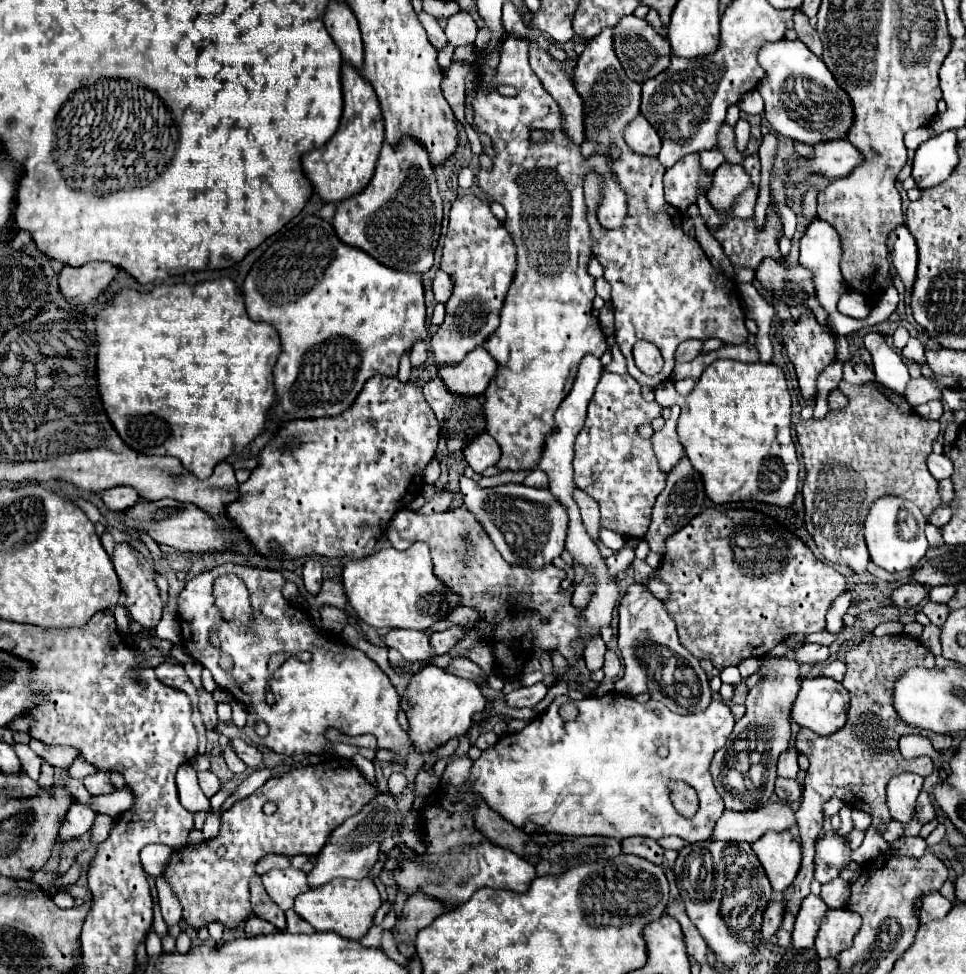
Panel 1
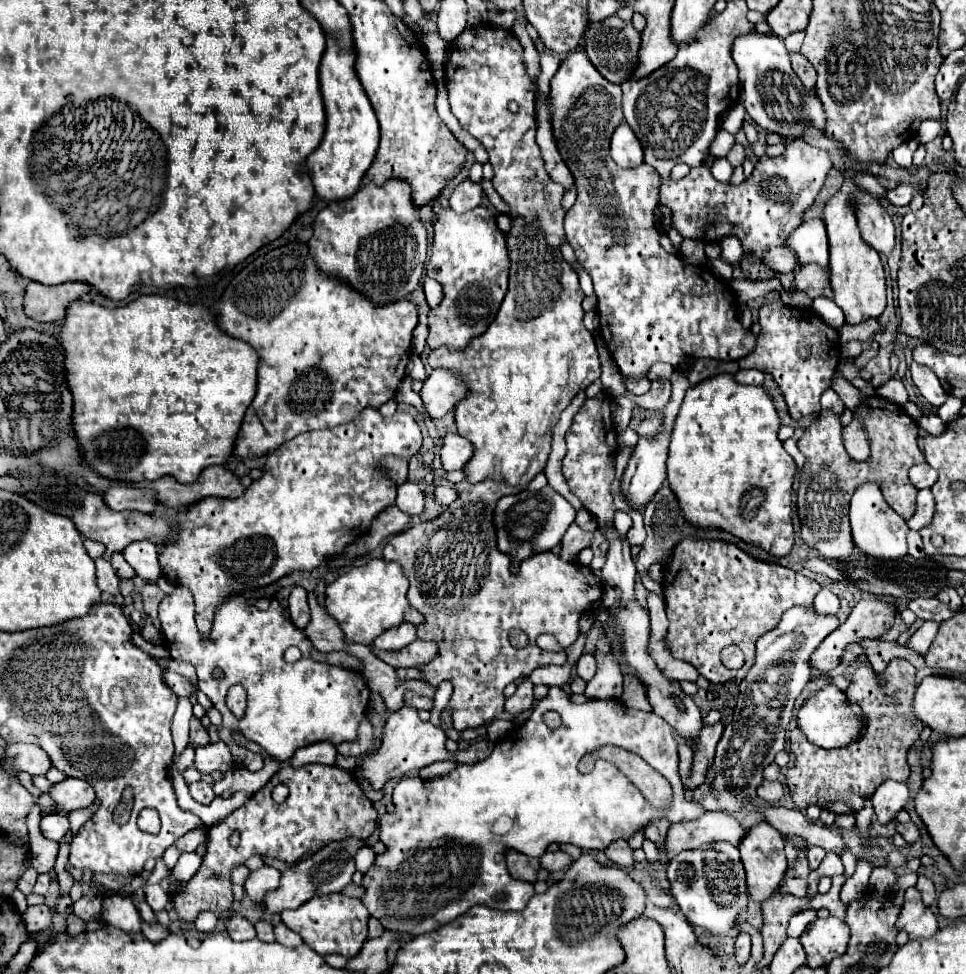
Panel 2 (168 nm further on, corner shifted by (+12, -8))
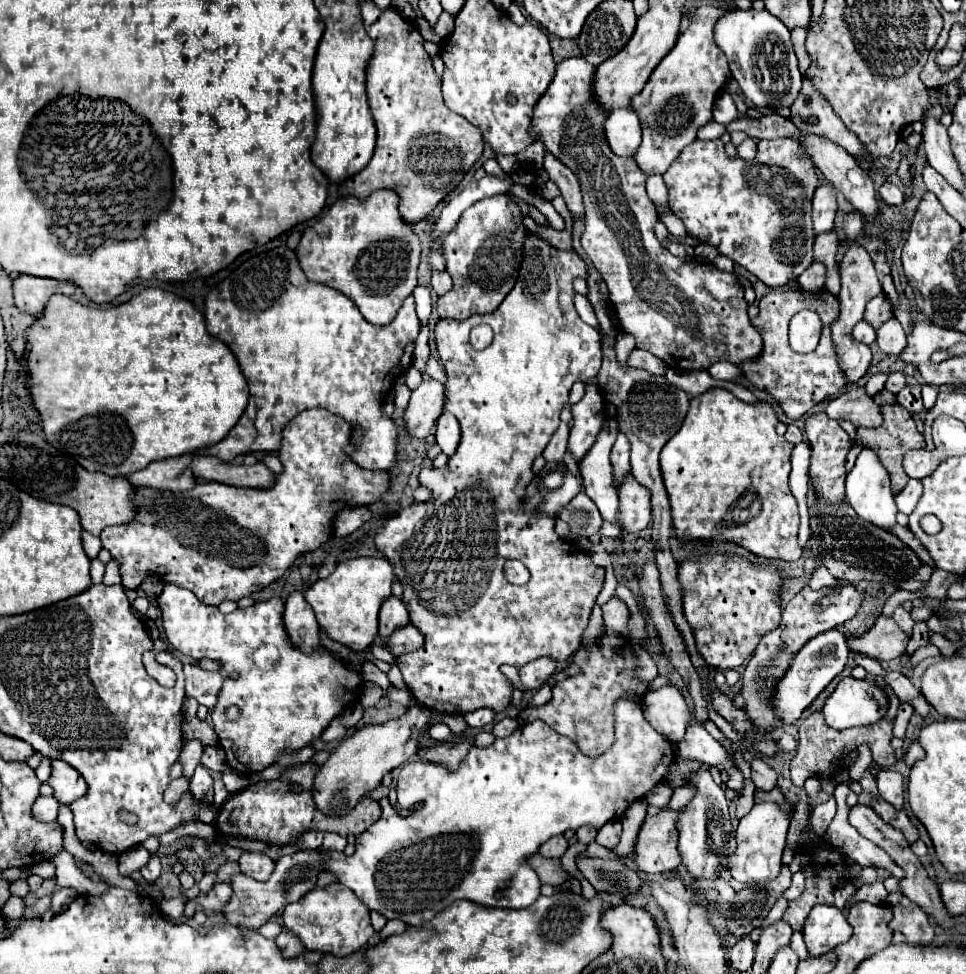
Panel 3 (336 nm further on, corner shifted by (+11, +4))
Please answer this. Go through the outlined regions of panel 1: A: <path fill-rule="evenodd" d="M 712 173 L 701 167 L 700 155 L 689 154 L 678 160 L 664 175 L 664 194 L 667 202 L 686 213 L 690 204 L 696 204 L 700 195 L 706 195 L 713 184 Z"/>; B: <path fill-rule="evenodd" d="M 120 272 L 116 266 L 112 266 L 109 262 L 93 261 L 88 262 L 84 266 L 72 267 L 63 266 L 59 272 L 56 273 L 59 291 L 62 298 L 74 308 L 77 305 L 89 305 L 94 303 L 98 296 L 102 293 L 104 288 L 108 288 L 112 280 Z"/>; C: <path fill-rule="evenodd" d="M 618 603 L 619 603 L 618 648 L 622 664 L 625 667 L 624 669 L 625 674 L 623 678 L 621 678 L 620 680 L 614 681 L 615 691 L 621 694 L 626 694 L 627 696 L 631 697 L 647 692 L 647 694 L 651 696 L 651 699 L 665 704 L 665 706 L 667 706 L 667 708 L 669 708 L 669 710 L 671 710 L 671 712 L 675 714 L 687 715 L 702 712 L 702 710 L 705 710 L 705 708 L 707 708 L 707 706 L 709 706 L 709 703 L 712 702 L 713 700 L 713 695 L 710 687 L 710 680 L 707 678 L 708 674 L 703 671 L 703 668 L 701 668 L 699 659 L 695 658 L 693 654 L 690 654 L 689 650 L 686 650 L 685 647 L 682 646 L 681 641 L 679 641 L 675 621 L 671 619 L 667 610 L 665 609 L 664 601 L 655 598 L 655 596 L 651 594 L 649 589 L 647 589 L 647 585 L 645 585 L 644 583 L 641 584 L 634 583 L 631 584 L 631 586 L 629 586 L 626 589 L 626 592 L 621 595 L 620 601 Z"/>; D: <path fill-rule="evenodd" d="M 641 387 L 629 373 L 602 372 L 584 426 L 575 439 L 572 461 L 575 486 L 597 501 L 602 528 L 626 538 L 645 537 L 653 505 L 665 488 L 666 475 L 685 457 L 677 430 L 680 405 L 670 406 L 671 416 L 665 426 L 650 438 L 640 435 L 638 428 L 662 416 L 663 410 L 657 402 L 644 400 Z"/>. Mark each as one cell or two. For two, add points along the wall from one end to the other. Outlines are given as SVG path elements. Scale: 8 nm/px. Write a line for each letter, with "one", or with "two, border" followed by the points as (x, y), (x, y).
A: one
B: one
C: one
D: two, border (650, 438), (650, 444), (654, 451), (657, 465), (666, 474)

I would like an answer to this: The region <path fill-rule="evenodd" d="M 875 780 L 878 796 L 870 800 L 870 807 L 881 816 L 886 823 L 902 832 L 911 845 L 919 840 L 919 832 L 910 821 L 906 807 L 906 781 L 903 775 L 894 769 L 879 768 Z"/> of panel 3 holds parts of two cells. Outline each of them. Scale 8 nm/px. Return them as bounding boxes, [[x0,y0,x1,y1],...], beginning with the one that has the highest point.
[[875,768,906,810],[869,797,919,845]]

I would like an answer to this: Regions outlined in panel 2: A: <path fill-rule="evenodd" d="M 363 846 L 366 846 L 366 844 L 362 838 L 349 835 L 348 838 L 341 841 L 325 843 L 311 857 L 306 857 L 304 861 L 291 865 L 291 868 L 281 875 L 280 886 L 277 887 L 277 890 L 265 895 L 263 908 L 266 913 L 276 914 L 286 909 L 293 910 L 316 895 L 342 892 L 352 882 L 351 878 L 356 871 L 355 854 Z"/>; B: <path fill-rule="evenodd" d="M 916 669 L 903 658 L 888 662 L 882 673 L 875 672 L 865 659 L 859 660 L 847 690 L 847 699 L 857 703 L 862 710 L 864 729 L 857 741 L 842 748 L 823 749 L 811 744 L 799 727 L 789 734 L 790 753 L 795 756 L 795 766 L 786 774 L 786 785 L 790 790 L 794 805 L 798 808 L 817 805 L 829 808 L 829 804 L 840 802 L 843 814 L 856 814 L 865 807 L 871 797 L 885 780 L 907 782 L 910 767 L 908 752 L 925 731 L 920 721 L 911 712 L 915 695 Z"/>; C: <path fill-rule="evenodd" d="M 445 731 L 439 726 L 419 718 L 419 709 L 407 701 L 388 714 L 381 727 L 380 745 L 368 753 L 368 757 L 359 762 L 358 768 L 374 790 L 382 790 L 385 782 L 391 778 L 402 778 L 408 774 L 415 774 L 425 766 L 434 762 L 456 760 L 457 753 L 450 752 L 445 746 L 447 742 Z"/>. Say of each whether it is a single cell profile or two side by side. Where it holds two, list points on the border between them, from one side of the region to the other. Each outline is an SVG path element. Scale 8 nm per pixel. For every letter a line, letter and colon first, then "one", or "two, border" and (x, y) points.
A: one
B: one
C: one

